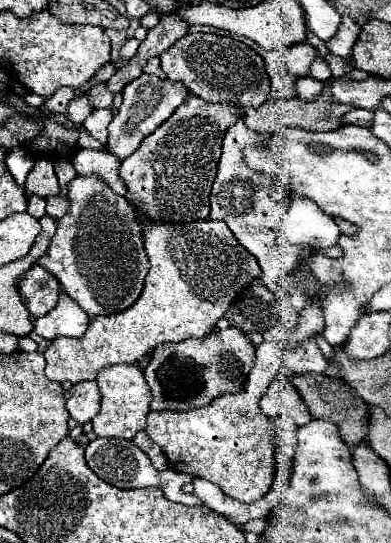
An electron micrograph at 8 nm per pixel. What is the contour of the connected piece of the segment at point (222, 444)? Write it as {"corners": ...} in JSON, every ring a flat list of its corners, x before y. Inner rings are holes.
{"corners":[[261,343,247,383,237,393,225,393,201,409,151,411,147,415,145,433,167,455,173,471,207,479,225,495,243,503,253,503,271,489,275,477,275,425,263,415,259,399,281,371,281,353,283,349,277,343]]}

